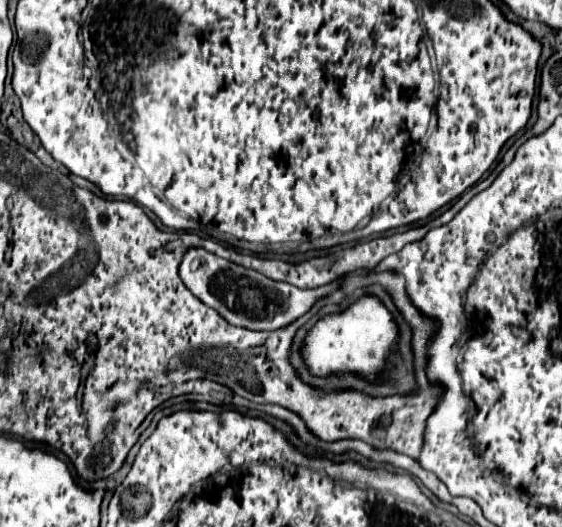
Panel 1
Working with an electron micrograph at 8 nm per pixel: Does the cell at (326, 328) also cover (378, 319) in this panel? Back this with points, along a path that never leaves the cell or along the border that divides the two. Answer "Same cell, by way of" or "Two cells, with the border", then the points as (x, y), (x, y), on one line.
Same cell, by way of (338, 339)

